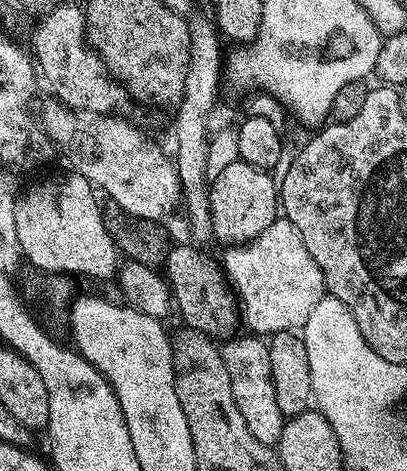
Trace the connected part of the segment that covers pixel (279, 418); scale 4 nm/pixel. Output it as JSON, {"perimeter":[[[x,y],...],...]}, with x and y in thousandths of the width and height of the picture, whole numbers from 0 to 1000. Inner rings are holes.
{"perimeter":[[[600,707],[592,720],[570,720],[548,730],[555,783],[565,792],[565,809],[575,826],[575,843],[595,885],[604,885],[604,902],[634,936],[668,945],[686,934],[698,911],[703,883],[688,866],[688,843],[678,834],[678,809],[668,800],[666,735],[646,718],[619,707]]]}

